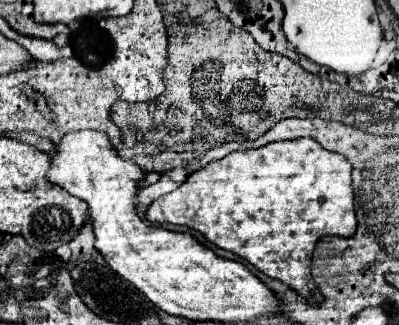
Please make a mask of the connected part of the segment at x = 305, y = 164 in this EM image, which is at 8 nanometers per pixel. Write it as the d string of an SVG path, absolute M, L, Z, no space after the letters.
M314 139L234 151L190 173L178 189L152 201L146 219L198 229L216 247L236 253L314 303L318 295L310 297L314 291L310 259L316 241L322 235L348 237L356 229L350 171L352 165L344 155L326 151Z

